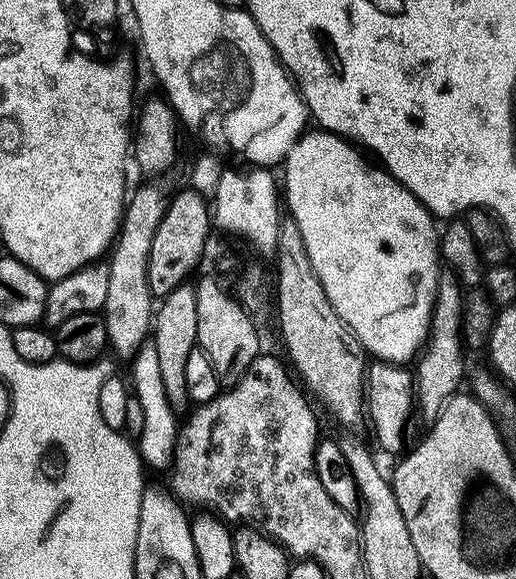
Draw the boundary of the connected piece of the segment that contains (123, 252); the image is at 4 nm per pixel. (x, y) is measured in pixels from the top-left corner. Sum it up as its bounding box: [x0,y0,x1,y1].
[102,189,166,360]

